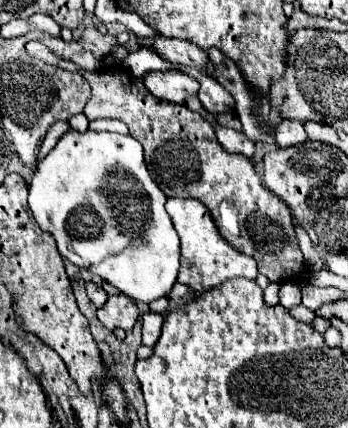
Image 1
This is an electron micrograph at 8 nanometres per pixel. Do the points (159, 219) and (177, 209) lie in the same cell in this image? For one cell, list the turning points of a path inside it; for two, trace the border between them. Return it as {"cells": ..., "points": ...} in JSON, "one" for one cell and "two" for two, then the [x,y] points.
{"cells":"two","points":[[168,198],[166,201],[166,211],[171,217],[180,240],[180,268],[177,282]]}

